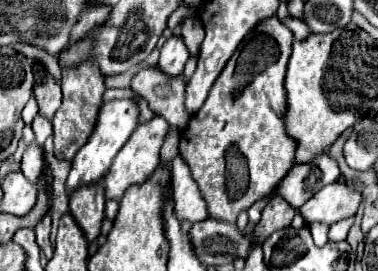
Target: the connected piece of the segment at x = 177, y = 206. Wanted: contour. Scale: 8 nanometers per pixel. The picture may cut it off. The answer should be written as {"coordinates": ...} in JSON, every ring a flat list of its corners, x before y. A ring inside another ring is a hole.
{"coordinates":[[176,156,170,164,172,170,172,196,174,196,174,212,180,218,180,222,198,222,208,218,206,204,202,202,202,196,198,192,196,182,190,176,190,170,186,162]]}

